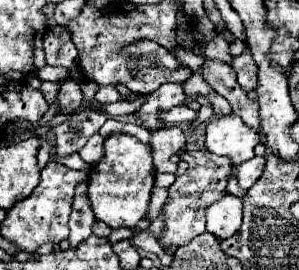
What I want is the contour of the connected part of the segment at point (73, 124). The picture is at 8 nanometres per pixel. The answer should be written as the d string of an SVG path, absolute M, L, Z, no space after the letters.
M84 109L82 113L74 115L72 119L64 121L62 125L54 127L56 135L56 155L68 157L70 153L78 153L86 141L106 123L108 115L96 109Z

